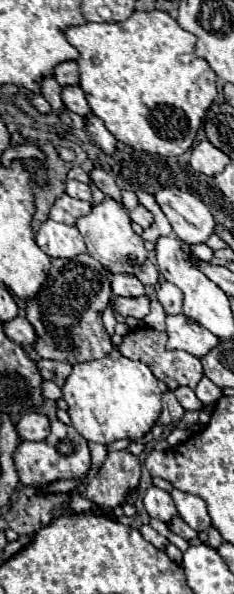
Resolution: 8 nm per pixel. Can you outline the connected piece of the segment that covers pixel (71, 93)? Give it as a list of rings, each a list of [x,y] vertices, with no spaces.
[[[75,84],[75,86],[63,86],[63,92],[61,92],[61,98],[63,98],[63,104],[67,110],[79,114],[79,116],[87,116],[89,114],[89,104],[85,100],[85,92]]]

